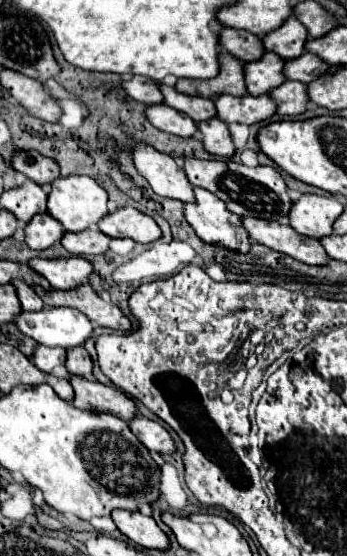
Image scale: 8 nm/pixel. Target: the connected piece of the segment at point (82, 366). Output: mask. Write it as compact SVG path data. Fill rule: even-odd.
M83 346L67 350L67 364L65 366L75 376L83 376L83 378L93 376L93 362L89 358L89 352Z

